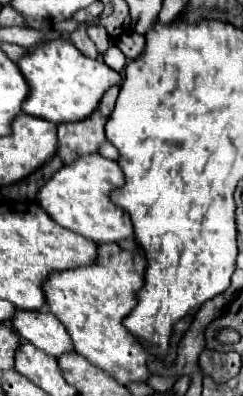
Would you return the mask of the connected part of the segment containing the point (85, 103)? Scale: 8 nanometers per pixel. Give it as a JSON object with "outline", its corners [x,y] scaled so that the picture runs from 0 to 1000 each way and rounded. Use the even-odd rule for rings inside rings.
{"outline":[[[280,96],[181,106],[156,121],[115,126],[66,162],[123,217],[123,232],[91,258],[91,278],[222,313],[346,303],[387,283],[387,268],[403,268],[420,237],[502,202],[502,192],[444,172],[420,152],[346,141]]]}

